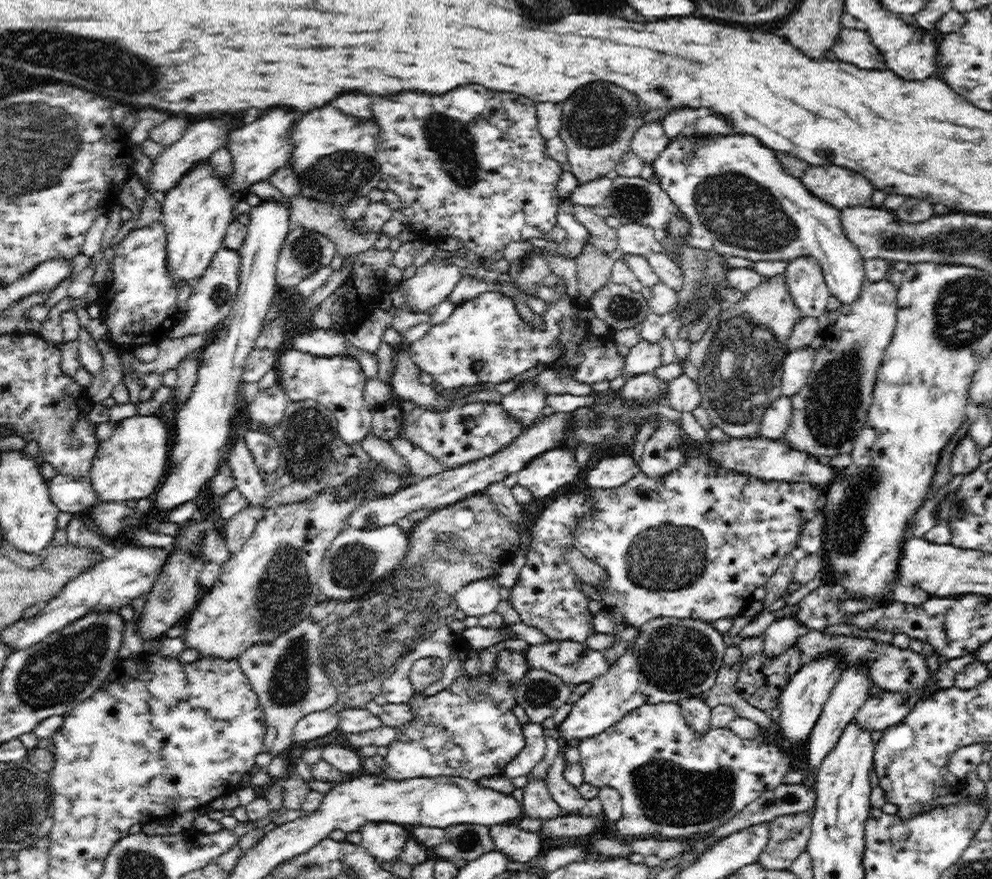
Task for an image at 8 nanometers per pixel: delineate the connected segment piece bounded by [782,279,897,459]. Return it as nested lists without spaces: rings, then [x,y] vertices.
[[[866,279],[860,296],[837,312],[840,314],[836,322],[820,330],[824,343],[817,350],[806,384],[791,396],[791,419],[782,438],[790,448],[817,459],[848,454],[866,422],[876,372],[897,323],[897,289],[888,279],[876,283]]]

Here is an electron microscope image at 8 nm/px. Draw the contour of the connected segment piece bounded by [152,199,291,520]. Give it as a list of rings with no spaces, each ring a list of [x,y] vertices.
[[[261,200],[257,206],[252,206],[249,212],[250,223],[246,226],[246,238],[243,245],[237,252],[240,254],[240,286],[236,300],[233,301],[233,311],[222,321],[222,328],[218,330],[214,342],[205,345],[198,353],[200,368],[198,368],[198,382],[194,384],[192,394],[188,400],[180,406],[175,416],[176,438],[174,446],[169,448],[168,474],[164,478],[163,484],[153,495],[154,506],[152,514],[166,520],[170,512],[190,503],[194,500],[202,488],[213,480],[220,465],[224,464],[225,455],[230,446],[229,440],[233,435],[232,420],[236,416],[236,400],[238,400],[238,386],[241,383],[241,377],[244,375],[244,368],[247,367],[246,360],[249,354],[256,348],[257,336],[262,332],[262,321],[266,318],[270,304],[274,300],[274,294],[279,289],[276,281],[276,270],[278,256],[284,246],[284,240],[291,230],[290,208],[279,202],[271,200]]]

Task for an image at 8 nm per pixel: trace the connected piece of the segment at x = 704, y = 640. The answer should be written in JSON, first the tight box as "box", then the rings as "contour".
{"box":[557,618,726,743],"contour":[[[654,618],[638,628],[639,635],[635,644],[626,649],[626,652],[615,660],[603,673],[596,677],[587,693],[582,695],[574,704],[566,719],[557,725],[561,732],[561,738],[569,743],[575,743],[586,737],[596,736],[614,724],[620,722],[630,712],[641,708],[646,704],[660,704],[662,702],[679,702],[683,699],[699,697],[716,684],[716,675],[722,668],[724,649],[726,642],[720,632],[709,622],[691,620],[690,618],[679,620],[678,618]]]}

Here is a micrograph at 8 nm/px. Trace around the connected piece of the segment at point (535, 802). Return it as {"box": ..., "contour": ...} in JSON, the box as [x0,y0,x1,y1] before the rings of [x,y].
{"box":[522,779,568,821],"contour":[[[530,779],[527,784],[522,787],[524,789],[523,802],[524,809],[526,809],[526,814],[530,818],[540,818],[543,821],[552,820],[554,818],[560,818],[562,816],[568,816],[568,811],[564,811],[558,803],[552,799],[550,791],[548,791],[547,784],[542,779]]]}

